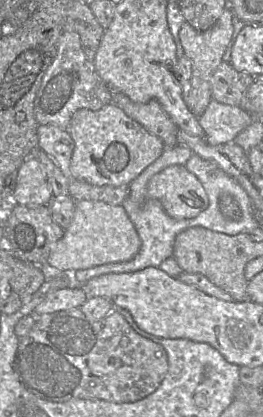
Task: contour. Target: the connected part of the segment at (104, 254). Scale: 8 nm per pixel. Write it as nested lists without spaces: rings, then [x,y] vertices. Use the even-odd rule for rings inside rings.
[[[77,200],[71,223],[52,247],[47,268],[55,274],[72,274],[75,270],[128,261],[139,251],[140,237],[122,204]]]

